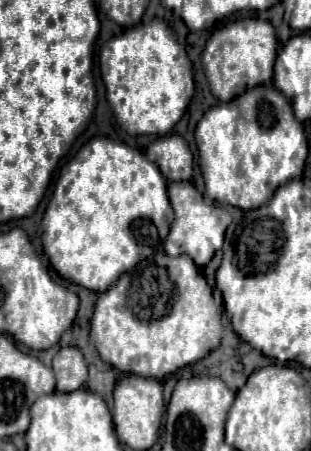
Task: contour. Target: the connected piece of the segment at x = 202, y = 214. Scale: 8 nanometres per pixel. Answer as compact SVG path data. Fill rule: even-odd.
M170 182L168 196L170 196L170 204L174 208L176 218L172 222L168 238L164 242L166 254L170 254L170 256L186 254L194 260L196 266L206 266L212 260L214 252L222 248L224 232L226 232L228 224L232 222L232 216L220 206L206 204L202 194L194 188L192 182Z

